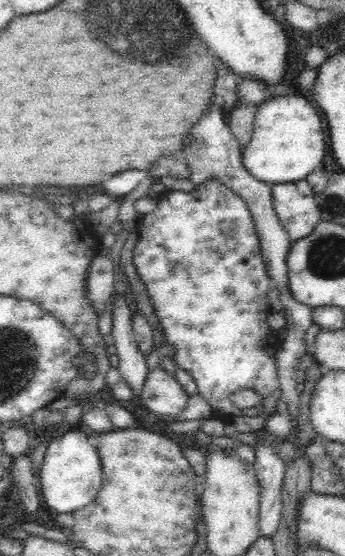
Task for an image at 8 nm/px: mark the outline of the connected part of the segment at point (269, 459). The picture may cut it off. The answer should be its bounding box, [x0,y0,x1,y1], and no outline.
[235,429,287,538]

